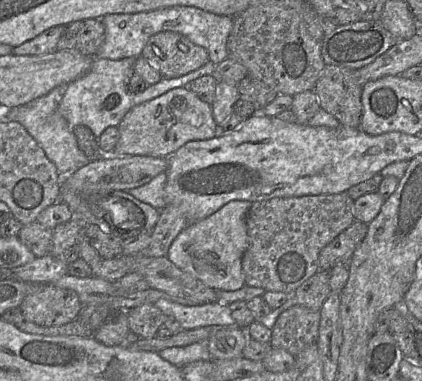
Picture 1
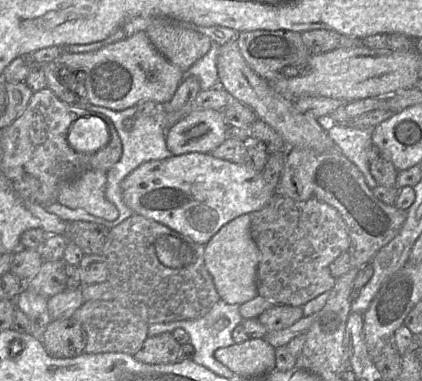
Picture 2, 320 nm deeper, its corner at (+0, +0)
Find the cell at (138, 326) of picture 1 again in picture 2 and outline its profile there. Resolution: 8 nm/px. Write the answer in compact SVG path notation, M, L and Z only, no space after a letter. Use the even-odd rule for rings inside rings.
M164 332L147 337L134 358L145 364L172 364L179 361L181 345L174 339L172 333Z

